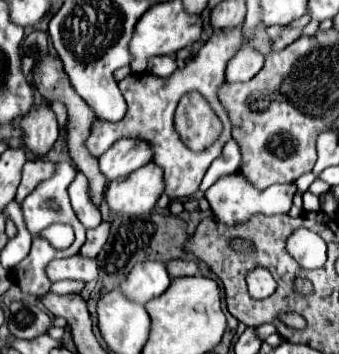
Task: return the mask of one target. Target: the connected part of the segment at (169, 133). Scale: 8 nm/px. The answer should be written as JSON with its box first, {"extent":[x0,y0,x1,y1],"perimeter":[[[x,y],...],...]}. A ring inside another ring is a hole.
{"extent":[86,26,248,200],"perimeter":[[[236,26],[234,30],[214,30],[214,34],[210,36],[210,40],[200,48],[200,52],[186,62],[184,68],[178,68],[174,74],[170,74],[170,78],[154,78],[154,74],[150,72],[142,72],[142,74],[130,74],[126,78],[122,78],[118,82],[124,100],[128,104],[126,116],[118,122],[98,122],[98,118],[94,120],[94,126],[90,128],[90,138],[86,140],[86,148],[90,150],[90,154],[94,158],[98,158],[100,154],[104,154],[116,140],[120,138],[140,138],[150,142],[150,146],[154,148],[154,162],[164,170],[164,182],[166,182],[166,194],[170,196],[170,200],[176,198],[186,198],[192,196],[208,166],[212,164],[214,158],[220,156],[222,146],[230,140],[230,120],[226,110],[222,108],[222,104],[218,102],[218,86],[224,84],[224,68],[226,62],[240,50],[240,46],[244,46],[248,42],[248,38],[242,32],[242,26]],[[190,90],[198,90],[212,106],[214,114],[218,114],[220,122],[222,122],[222,134],[220,138],[206,150],[202,152],[194,152],[190,148],[186,148],[186,144],[182,142],[182,138],[178,138],[178,132],[174,130],[174,110],[176,104],[180,100],[180,96],[184,96]]]}

